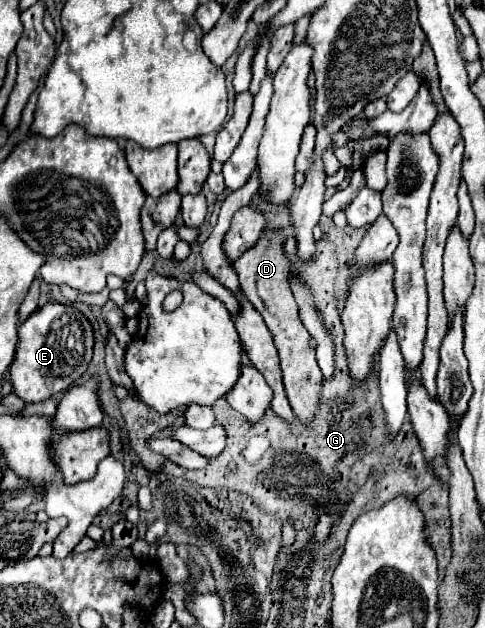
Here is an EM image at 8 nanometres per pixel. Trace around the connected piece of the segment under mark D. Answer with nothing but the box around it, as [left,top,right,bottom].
[235,229,323,423]

